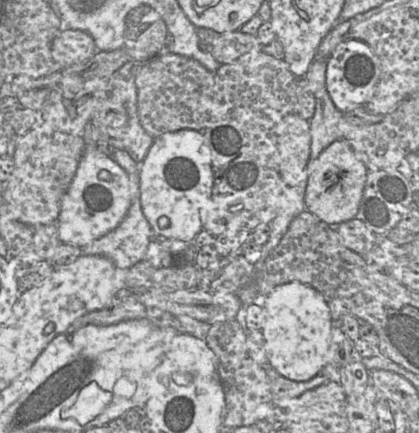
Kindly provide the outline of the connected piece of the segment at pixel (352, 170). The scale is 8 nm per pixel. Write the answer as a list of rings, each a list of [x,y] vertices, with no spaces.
[[[344,139],[330,144],[316,160],[310,173],[305,207],[310,213],[329,225],[337,225],[357,217],[367,179],[367,168]]]

